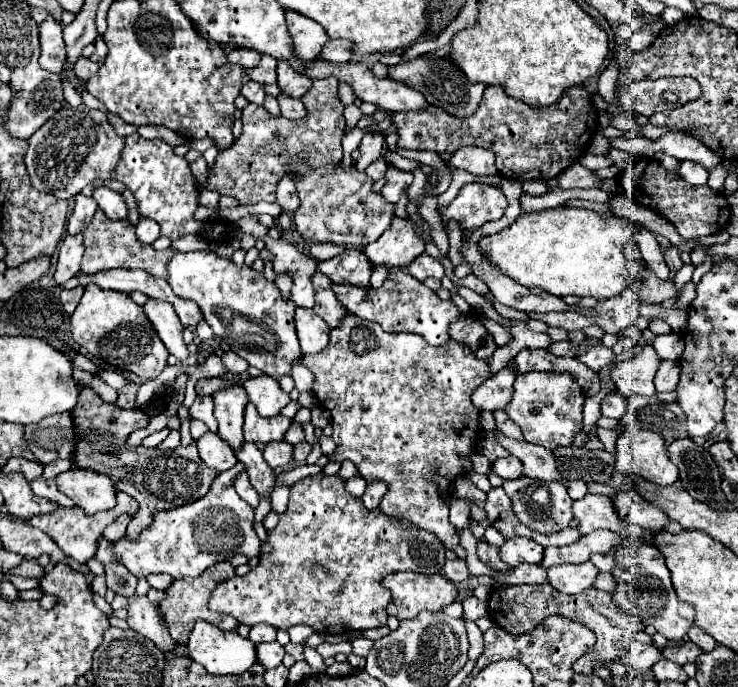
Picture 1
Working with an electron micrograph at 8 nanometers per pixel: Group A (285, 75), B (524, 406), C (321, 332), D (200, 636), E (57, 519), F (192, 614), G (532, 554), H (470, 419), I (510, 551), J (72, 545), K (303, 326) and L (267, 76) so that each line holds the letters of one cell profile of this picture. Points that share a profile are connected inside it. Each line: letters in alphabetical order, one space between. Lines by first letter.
A
B
C K
D
E J
F
G I
H
L

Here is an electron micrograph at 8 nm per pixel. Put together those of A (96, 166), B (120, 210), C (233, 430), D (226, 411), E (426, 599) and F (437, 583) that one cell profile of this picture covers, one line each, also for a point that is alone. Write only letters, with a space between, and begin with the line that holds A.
A
B
C D
E F

